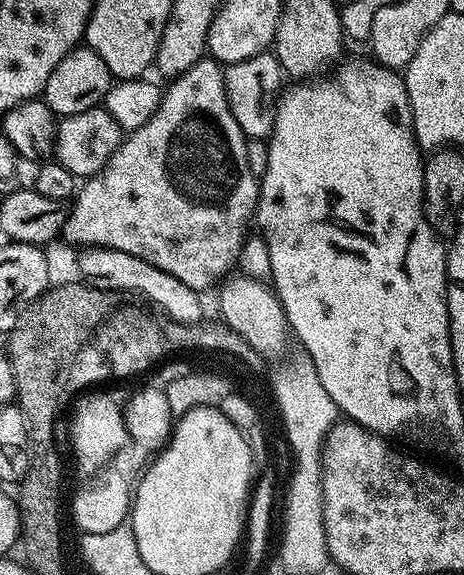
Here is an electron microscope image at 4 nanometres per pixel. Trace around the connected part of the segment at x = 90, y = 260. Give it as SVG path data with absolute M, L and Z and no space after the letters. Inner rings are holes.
M85 245L76 257L76 269L88 283L104 283L112 281L111 288L116 291L125 289L128 293L141 293L148 301L153 301L168 317L173 317L181 327L197 324L200 317L200 297L197 290L186 287L182 279L174 279L166 271L146 263L146 259L138 259L138 255L126 255L126 251L118 251L110 247Z

